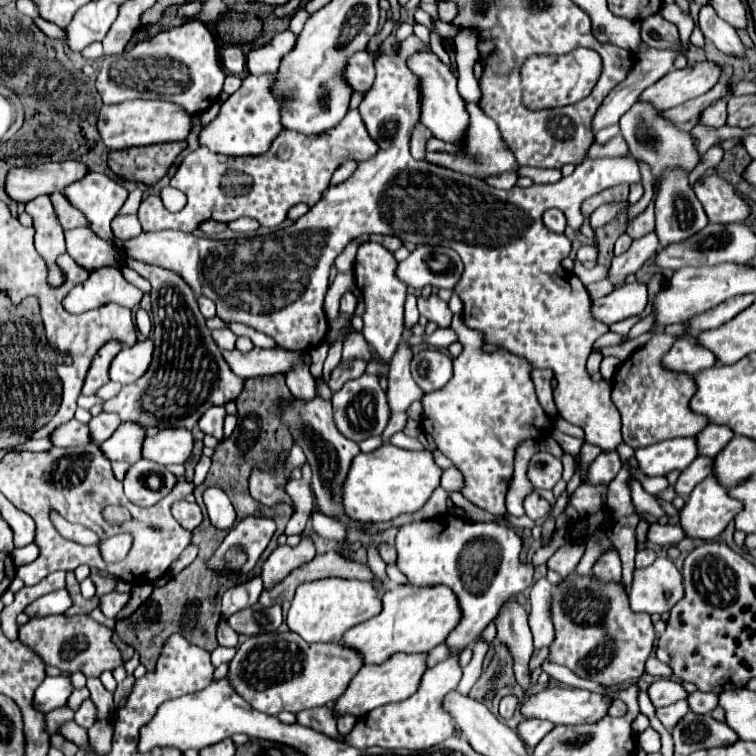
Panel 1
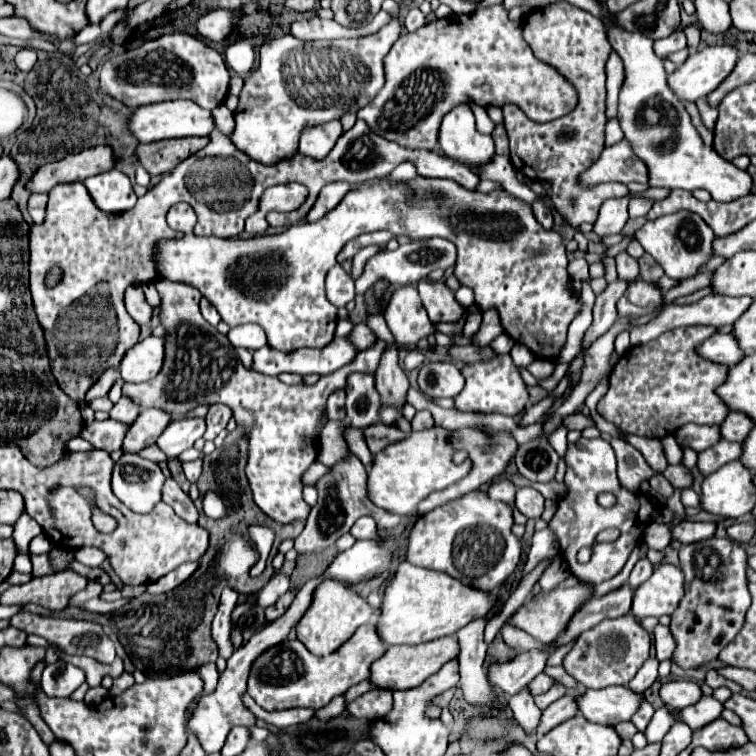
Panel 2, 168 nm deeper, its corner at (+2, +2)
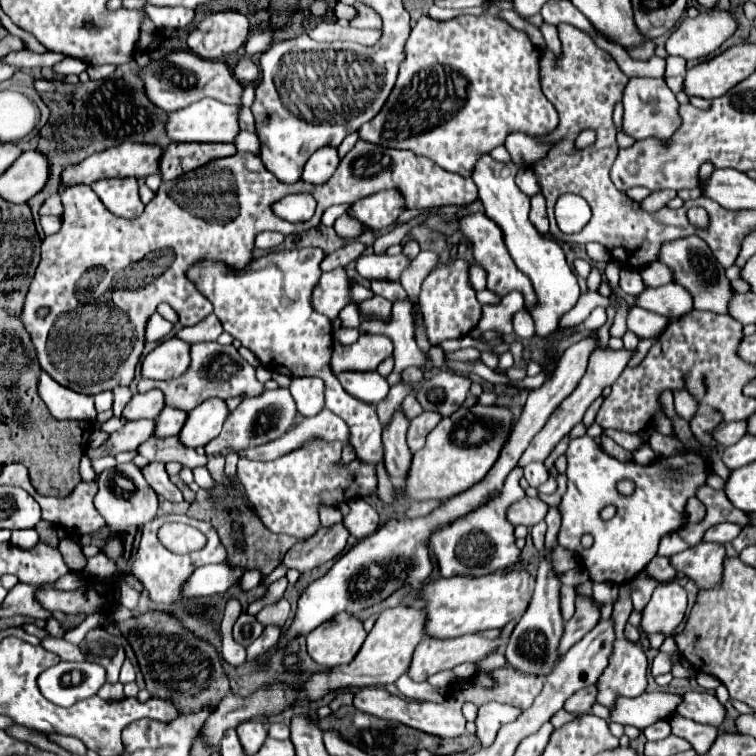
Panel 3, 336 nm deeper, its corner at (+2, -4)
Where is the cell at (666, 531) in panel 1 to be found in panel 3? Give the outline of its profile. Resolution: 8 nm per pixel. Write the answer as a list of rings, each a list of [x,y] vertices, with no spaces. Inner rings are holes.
[[[718,524],[718,526],[712,526],[712,528],[704,534],[704,540],[706,540],[706,542],[726,544],[726,542],[732,542],[740,532],[742,532],[742,526],[740,526],[740,524]]]

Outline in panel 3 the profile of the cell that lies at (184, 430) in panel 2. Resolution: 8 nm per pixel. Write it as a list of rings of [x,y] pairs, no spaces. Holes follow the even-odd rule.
[[[210,398],[188,412],[188,420],[180,430],[180,440],[188,448],[198,448],[216,438],[230,410],[222,398]]]

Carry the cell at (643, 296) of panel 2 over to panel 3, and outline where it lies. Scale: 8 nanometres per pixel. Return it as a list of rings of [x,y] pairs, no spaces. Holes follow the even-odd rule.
[[[676,282],[644,290],[636,298],[636,306],[646,308],[650,312],[658,312],[662,316],[670,316],[670,318],[680,318],[692,312],[694,308],[692,294],[688,294],[688,290],[684,286],[678,286]]]

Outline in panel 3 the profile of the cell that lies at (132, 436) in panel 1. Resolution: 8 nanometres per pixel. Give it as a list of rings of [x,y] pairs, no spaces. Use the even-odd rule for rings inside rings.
[[[166,406],[162,410],[162,414],[158,416],[158,424],[156,424],[156,432],[154,436],[174,436],[178,434],[178,430],[182,430],[182,422],[186,422],[186,414],[184,410],[178,410],[178,408],[172,408],[172,406]]]

